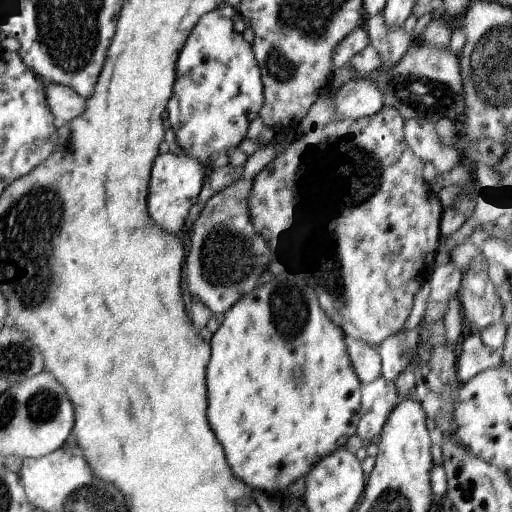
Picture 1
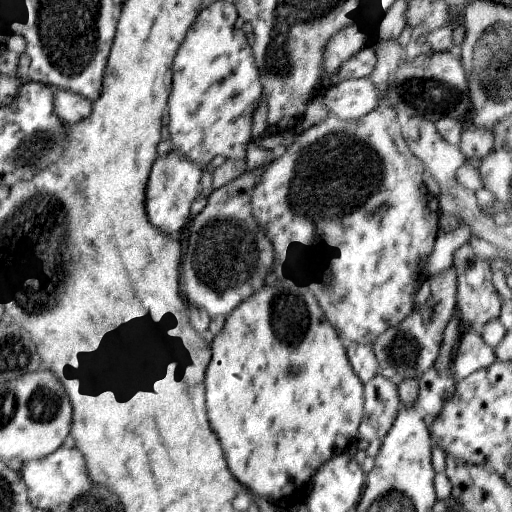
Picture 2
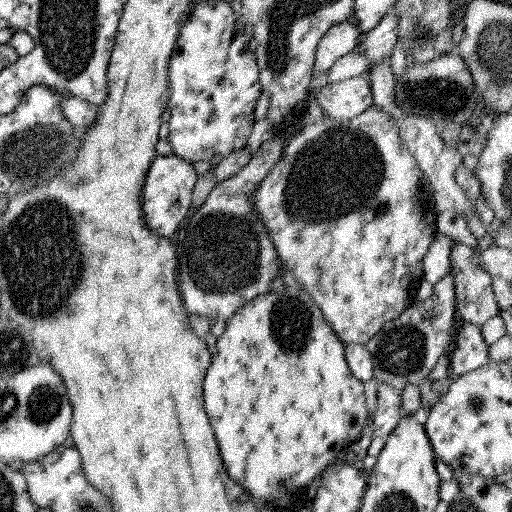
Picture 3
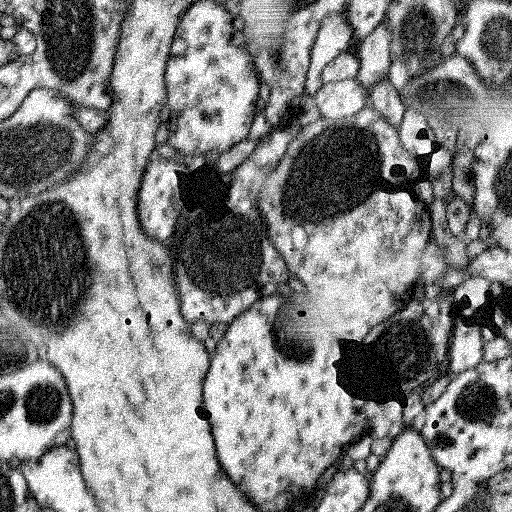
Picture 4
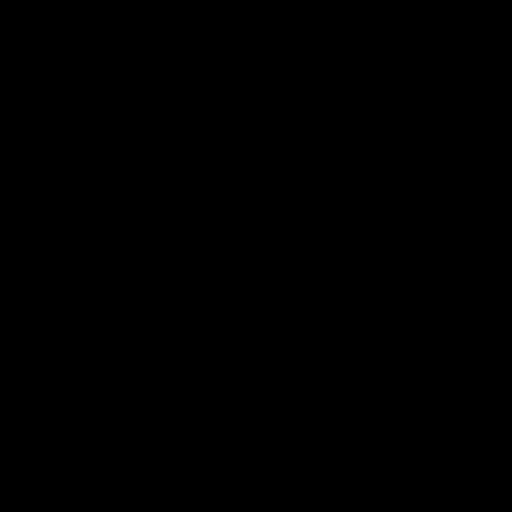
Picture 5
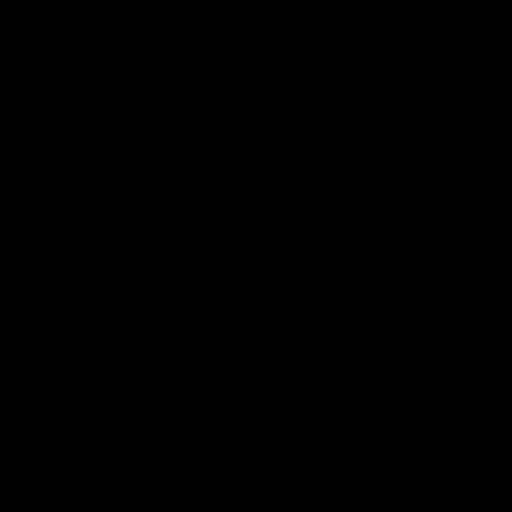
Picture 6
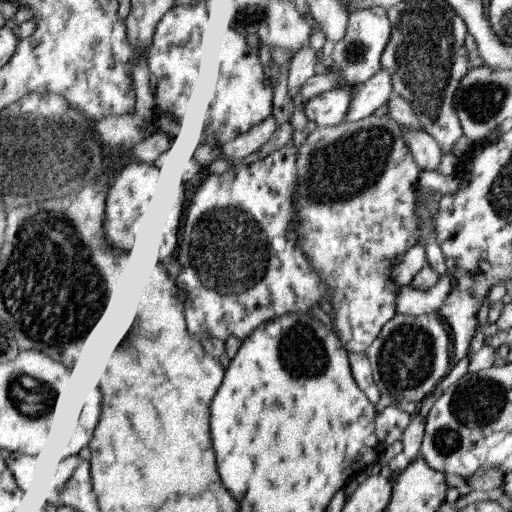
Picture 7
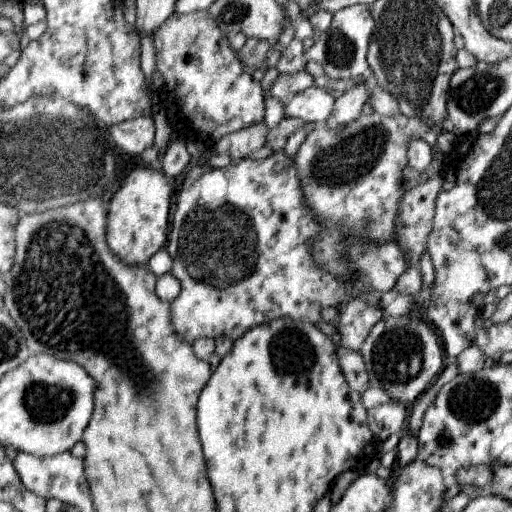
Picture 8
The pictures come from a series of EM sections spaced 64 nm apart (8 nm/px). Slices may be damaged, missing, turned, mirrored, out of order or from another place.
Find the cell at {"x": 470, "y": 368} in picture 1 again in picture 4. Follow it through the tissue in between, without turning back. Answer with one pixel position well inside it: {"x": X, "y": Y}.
{"x": 466, "y": 348}

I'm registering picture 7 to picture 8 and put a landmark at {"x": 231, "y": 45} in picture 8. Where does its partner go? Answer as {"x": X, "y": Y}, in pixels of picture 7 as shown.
{"x": 240, "y": 48}

